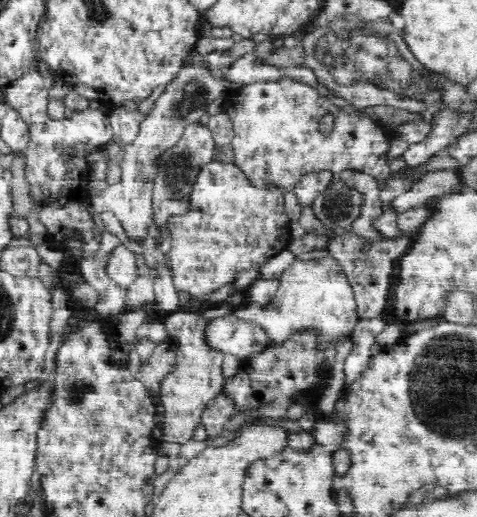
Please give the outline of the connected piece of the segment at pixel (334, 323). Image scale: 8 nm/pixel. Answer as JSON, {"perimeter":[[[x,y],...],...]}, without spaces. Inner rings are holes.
{"perimeter":[[[333,257],[295,260],[278,279],[277,293],[267,306],[245,302],[232,313],[263,328],[270,345],[280,346],[295,334],[311,332],[315,341],[331,342],[337,337],[351,336],[361,317],[342,265]]]}

